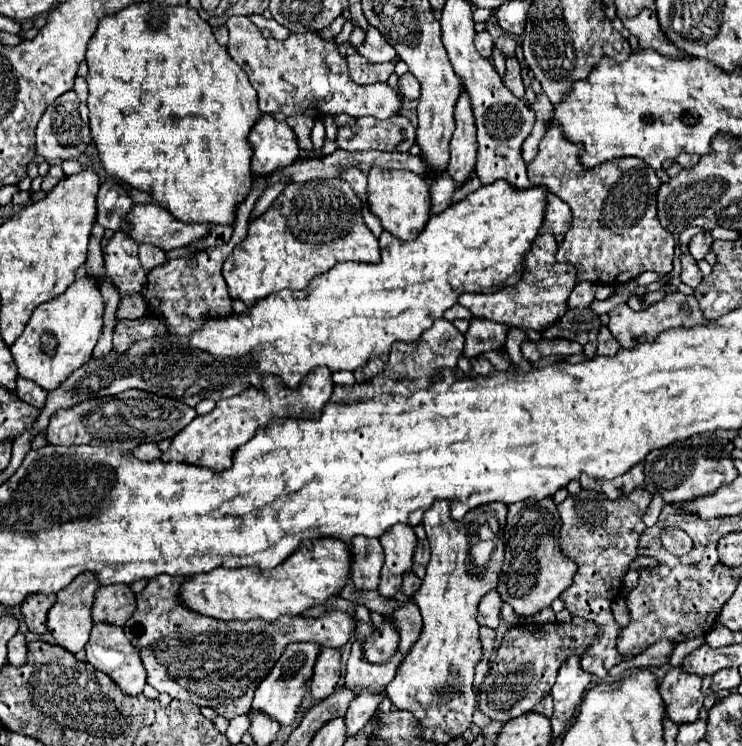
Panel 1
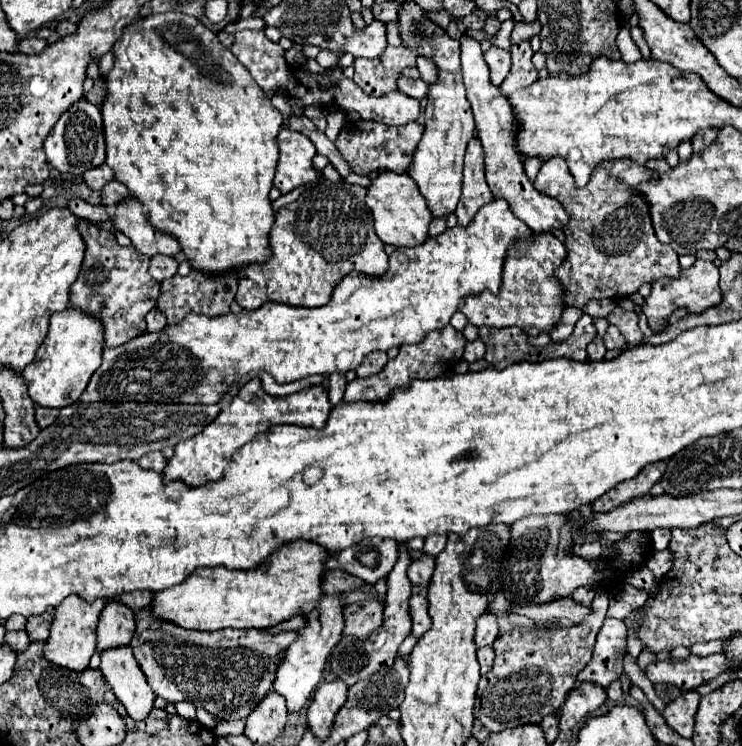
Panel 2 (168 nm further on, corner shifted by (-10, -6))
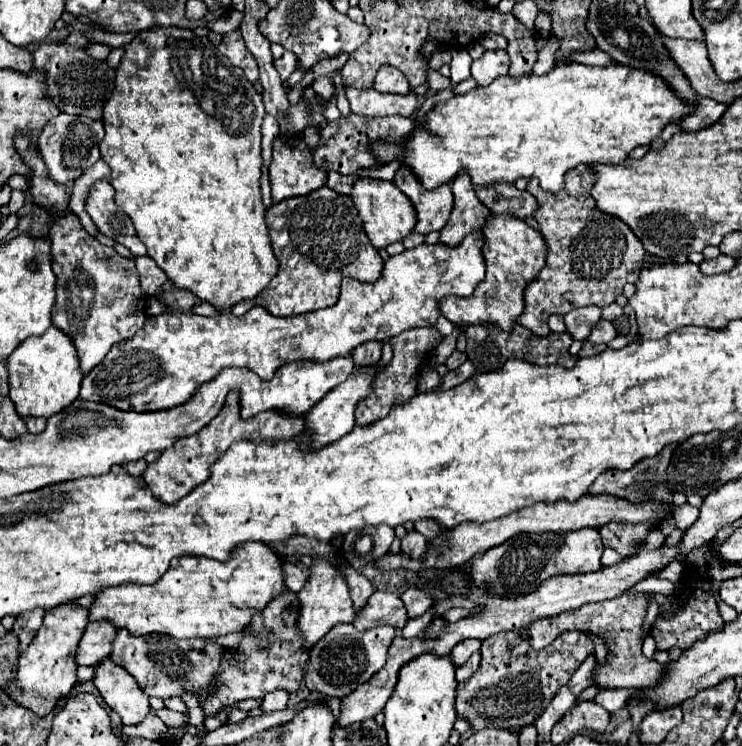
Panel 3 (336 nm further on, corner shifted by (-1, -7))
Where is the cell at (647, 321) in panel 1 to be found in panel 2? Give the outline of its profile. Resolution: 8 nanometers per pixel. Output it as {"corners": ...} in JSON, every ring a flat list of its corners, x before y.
{"corners":[[615,307,607,321,611,325,615,325,623,333,627,343,631,343,631,345,643,343,643,333,641,333,641,329,637,325,637,313,635,311,625,311,621,307]]}

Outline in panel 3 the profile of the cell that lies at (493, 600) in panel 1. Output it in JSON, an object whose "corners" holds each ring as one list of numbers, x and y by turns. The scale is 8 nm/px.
{"corners":[[462,640,452,648,452,658,456,666,462,666,474,652,480,650,480,640]]}

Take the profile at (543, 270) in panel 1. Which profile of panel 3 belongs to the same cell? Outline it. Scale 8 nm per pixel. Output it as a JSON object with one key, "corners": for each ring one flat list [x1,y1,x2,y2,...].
{"corners":[[490,216,482,232,486,234,486,246,482,248,482,254,486,258,486,278,476,286,474,294,468,298,460,296,442,298,440,312,456,326,494,324,510,332,520,314,524,312,526,286,544,268,548,246,542,234,538,234,538,230,530,228,524,220,510,216]]}

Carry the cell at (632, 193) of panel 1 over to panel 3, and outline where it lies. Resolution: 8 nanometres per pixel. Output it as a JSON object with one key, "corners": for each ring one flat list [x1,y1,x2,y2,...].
{"corners":[[586,164,576,166,574,170,570,170,570,174,566,174,564,190,560,190,558,194,542,190,538,186,536,178,532,178,528,182,526,190,540,204,540,210,534,218,538,220,540,232,542,232,546,244,548,244,548,256,546,256,546,266,540,270,536,280,532,284,528,284,526,292,524,292,526,310,518,318,518,324,528,328,530,332,534,332,536,336,546,336,548,334,546,320,548,320,550,314,568,314,574,308,590,306,590,304,596,304,600,308,612,304,616,300,616,296,622,294,624,284,628,284,628,282,634,284,640,276,640,270,652,266,652,264,644,262,646,250,644,250,642,242,636,238,636,234,630,230,630,226,626,226,626,222,622,222,620,218,598,210,594,198,590,196,590,188,594,186,594,182,596,182,596,174]]}

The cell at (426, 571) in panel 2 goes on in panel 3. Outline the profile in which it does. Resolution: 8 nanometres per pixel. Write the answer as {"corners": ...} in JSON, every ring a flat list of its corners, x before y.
{"corners":[[416,530,408,532,404,538,402,538,402,554,406,558,412,558,412,560,424,560,426,558,426,548,428,548,428,542,426,538,422,538]]}

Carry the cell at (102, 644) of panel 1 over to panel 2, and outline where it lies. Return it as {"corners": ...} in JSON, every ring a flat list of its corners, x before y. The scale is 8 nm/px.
{"corners":[[129,647,107,649,101,653,101,671,113,689,115,697,123,703,129,717,135,721,145,719,155,701,155,693,151,693,143,671,139,669,133,651]]}

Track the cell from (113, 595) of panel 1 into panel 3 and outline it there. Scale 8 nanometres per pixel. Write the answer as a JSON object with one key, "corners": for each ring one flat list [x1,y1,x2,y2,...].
{"corners":[[90,622,78,644,76,662,96,666,102,658,110,656,118,628,112,622]]}

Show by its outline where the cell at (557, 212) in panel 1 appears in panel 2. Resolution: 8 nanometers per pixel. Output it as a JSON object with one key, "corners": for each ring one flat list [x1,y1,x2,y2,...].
{"corners":[[467,35,461,37,461,65,463,65,467,99,475,115,477,137,485,151,485,177,493,196,505,199,511,205,511,211,515,213,515,217,521,219,527,227,531,227,533,233,563,229,569,221,569,215,559,201,539,193,533,187,533,183,527,179,524,164,519,159,519,151,515,151,515,145,513,145,515,131,517,131,515,121,513,121,513,109,507,97,501,95,499,87,491,85,489,67,483,59,483,51,479,43,475,39,469,39]]}

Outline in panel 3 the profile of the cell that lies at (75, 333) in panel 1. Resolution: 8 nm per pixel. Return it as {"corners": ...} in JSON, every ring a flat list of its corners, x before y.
{"corners":[[50,326,42,336,28,338,10,356,10,398,14,400,18,414,50,418,58,410,64,410,78,398,82,368,78,362,78,350,74,340,68,338,56,326]]}

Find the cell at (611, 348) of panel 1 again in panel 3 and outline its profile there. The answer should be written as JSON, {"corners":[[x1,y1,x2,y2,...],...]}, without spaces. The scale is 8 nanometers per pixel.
{"corners":[[600,320,600,322,592,328,588,340,590,340,592,344,608,344,608,342,610,342,612,338,616,338,616,336,618,336,618,334,616,334,612,322,608,322,608,320]]}

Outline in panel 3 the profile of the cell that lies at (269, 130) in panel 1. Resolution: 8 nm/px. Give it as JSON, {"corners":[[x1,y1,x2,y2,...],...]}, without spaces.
{"corners":[[276,138,272,144,272,164,270,164,270,184,272,184,272,198,274,202,292,198,292,196,304,196,320,186,326,184,326,172,318,170,312,160,312,152,300,138,288,138,286,142,282,138]]}

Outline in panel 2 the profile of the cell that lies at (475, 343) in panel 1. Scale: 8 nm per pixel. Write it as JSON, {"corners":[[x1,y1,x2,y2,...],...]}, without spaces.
{"corners":[[477,339,477,341,471,341,471,343,467,343,467,345,465,345,463,359,465,359,467,363,479,361,479,359,483,359,483,355,485,355,485,343,483,343,481,339]]}

